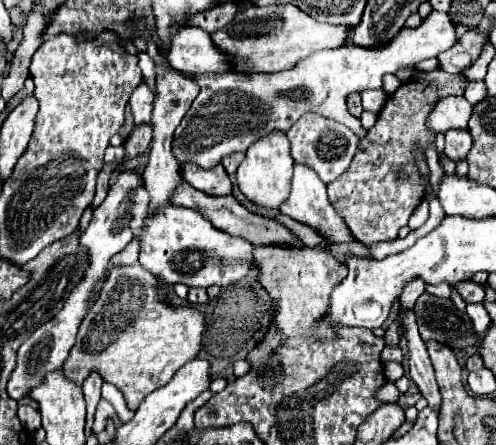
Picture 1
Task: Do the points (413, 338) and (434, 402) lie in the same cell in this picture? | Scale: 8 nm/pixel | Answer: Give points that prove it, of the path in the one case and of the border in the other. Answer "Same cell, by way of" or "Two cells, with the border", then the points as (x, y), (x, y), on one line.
Same cell, by way of (422, 370)

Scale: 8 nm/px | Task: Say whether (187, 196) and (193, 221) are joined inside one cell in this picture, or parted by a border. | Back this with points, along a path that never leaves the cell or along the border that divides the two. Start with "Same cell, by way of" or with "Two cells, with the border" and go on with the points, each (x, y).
Two cells, with the border (170, 203), (197, 210), (206, 219), (209, 219), (209, 222), (212, 222), (214, 227), (225, 231), (227, 234), (244, 238), (254, 247)

